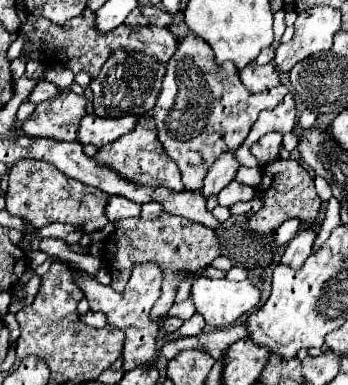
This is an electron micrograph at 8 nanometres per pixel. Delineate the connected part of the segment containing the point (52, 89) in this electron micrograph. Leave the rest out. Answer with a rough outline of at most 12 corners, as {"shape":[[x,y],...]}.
{"shape":[[40,79],[30,91],[30,101],[40,103],[60,89],[46,79]]}

